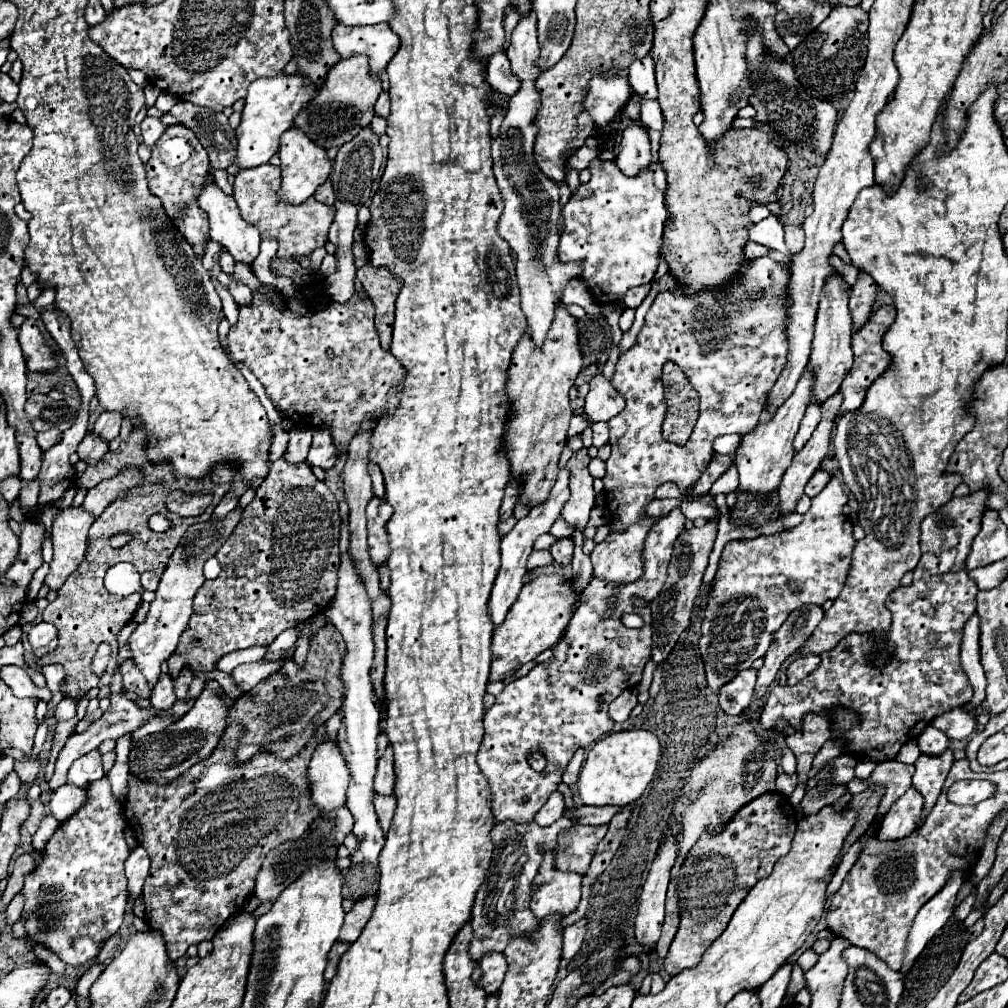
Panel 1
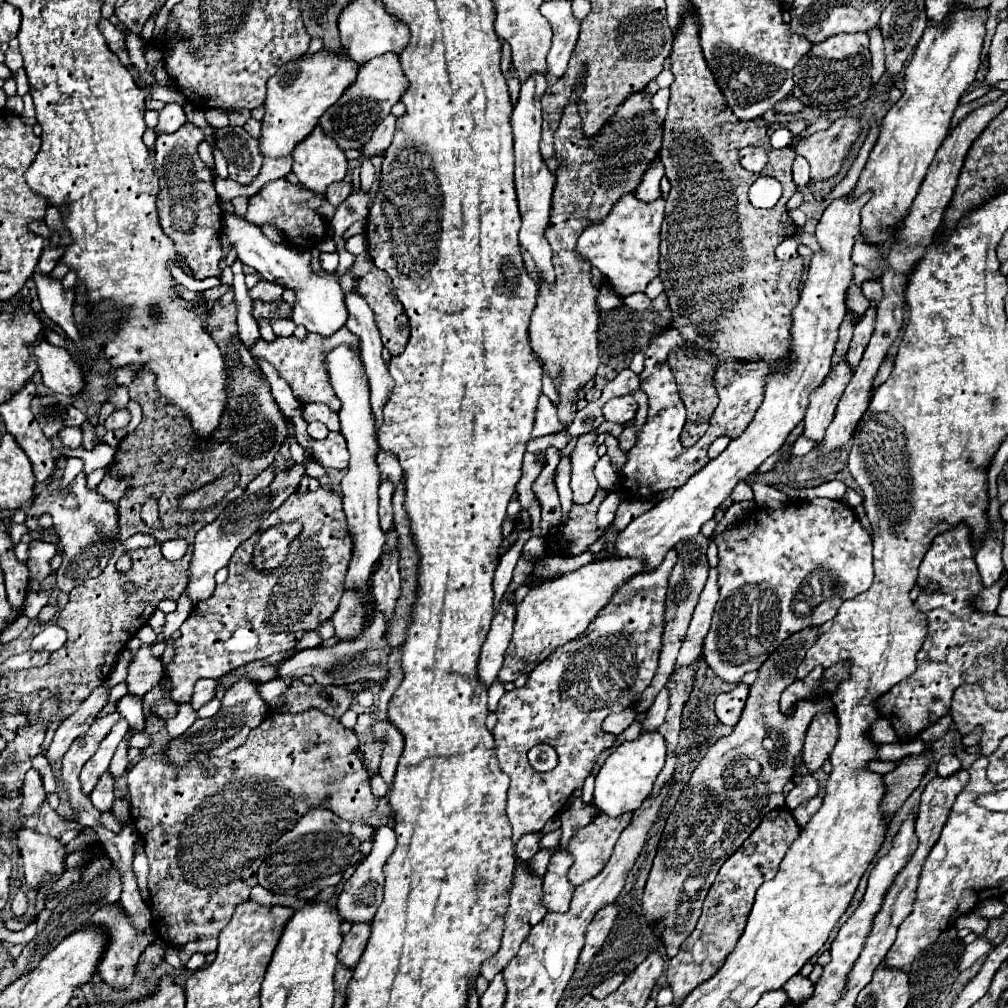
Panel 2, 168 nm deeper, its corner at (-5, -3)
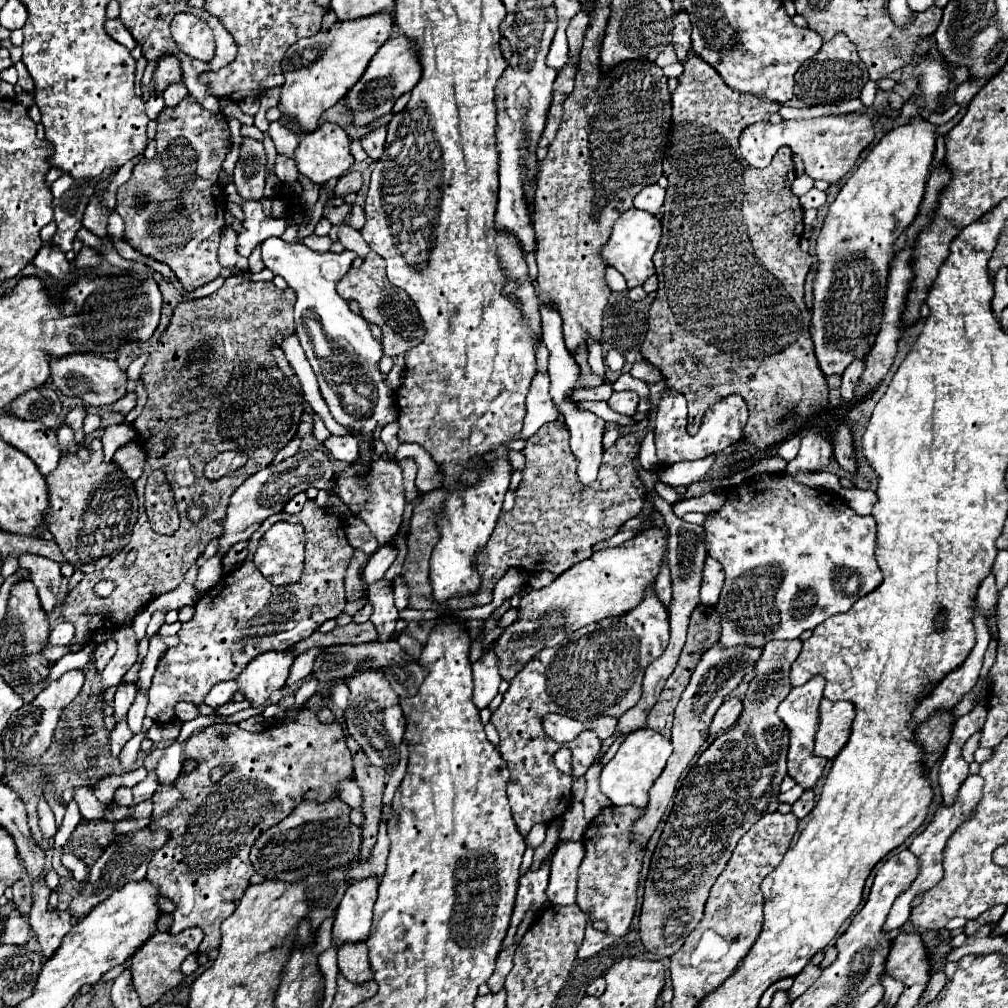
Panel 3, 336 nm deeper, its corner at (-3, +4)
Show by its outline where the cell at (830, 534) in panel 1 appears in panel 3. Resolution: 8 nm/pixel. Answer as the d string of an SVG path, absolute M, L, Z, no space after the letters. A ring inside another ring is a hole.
M769 472L755 474L737 486L715 492L725 492L725 504L717 512L707 514L703 530L707 554L719 560L725 570L725 586L717 602L723 628L719 642L725 648L739 644L765 646L765 642L777 638L799 638L829 616L847 612L857 598L863 598L883 582L875 560L877 524L873 516L855 514L837 494L793 482L789 474Z

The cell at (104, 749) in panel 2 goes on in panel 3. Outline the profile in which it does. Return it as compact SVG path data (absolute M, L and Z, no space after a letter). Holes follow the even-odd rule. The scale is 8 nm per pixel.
M121 680L117 684L117 692L115 692L115 698L113 698L113 702L115 702L115 718L117 720L121 720L127 714L129 706L131 706L131 702L135 698L135 694L137 694L135 684L129 684L125 680Z

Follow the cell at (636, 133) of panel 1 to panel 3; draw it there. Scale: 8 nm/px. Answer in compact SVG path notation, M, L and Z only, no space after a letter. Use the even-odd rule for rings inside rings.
M651 184L651 186L643 188L641 194L635 196L633 206L637 210L645 210L645 212L649 212L661 220L663 218L663 210L661 210L663 202L665 202L665 190L659 184Z

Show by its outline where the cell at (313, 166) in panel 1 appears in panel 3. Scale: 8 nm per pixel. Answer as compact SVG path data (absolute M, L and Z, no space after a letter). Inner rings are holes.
M327 122L315 132L301 136L295 150L297 170L317 184L341 178L355 162L349 152L349 144L349 134L341 126Z

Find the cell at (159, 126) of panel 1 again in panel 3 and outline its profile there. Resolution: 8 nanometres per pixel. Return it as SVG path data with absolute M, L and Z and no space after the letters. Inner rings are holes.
M171 84L165 92L163 92L163 96L165 96L165 104L167 106L177 106L185 96L187 96L187 88L185 88L185 84Z

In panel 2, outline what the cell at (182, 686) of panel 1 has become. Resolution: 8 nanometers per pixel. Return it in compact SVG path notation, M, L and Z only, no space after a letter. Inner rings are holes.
M203 679L203 681L197 681L197 683L195 683L195 689L193 689L191 707L197 711L203 703L211 701L213 695L215 695L215 687L217 687L217 681L215 681L215 679Z

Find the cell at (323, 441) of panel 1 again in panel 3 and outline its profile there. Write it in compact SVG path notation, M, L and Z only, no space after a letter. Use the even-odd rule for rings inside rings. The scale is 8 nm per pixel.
M331 436L323 446L327 448L329 454L333 454L335 460L349 462L349 464L357 460L359 446L357 446L357 438L353 438L353 436L343 436L343 438Z

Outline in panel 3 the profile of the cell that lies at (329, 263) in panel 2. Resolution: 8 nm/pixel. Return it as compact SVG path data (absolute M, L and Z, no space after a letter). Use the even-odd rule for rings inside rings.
M313 234L313 236L305 238L303 244L309 246L309 248L313 248L313 250L317 250L317 252L327 252L333 242L331 242L329 236L315 236L315 234Z

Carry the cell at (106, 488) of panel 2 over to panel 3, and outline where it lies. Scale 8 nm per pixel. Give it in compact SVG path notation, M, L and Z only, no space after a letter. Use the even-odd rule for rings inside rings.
M129 442L125 446L121 446L115 456L113 456L115 464L127 474L129 480L139 480L143 474L143 466L145 466L145 452L141 450L141 446L137 442Z

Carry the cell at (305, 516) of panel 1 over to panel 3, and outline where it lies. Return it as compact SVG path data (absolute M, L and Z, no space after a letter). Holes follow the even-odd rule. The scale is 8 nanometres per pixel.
M307 500L305 508L299 514L285 514L279 512L270 516L261 524L251 536L249 540L249 556L247 560L231 574L225 574L225 578L221 578L217 582L217 586L213 586L209 592L205 592L201 596L201 600L195 604L195 616L183 624L181 632L179 632L179 646L169 648L167 654L161 658L161 662L157 664L155 676L153 676L153 684L149 688L149 704L147 704L147 716L159 724L169 724L175 720L175 704L177 702L191 702L191 704L203 704L205 694L209 694L209 690L217 684L217 682L225 682L225 680L235 680L243 668L259 654L269 652L269 650L287 650L293 644L309 638L325 620L337 618L343 608L345 608L345 590L343 590L343 578L345 578L345 570L349 566L349 560L353 556L353 548L349 546L347 538L345 538L345 528L343 522L335 516L329 516L323 512L323 508L317 508L313 500ZM278 521L295 522L301 524L305 528L307 534L307 546L305 546L305 570L301 576L301 582L293 584L293 586L285 586L285 588L277 588L271 582L267 582L261 572L257 572L255 564L251 562L253 552L257 550L257 544L261 540L261 536L272 524Z

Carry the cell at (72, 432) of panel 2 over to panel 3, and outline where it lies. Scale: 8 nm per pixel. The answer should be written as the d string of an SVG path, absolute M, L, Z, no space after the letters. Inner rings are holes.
M73 408L73 410L67 414L67 418L65 418L65 422L73 428L77 442L81 442L81 440L85 438L85 432L83 432L83 420L85 420L85 416L87 416L85 408Z

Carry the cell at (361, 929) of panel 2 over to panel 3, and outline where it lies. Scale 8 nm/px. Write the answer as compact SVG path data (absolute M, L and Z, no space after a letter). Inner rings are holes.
M345 944L337 952L339 958L339 972L349 978L349 982L365 984L373 978L373 970L369 964L367 956L367 946L365 944Z

